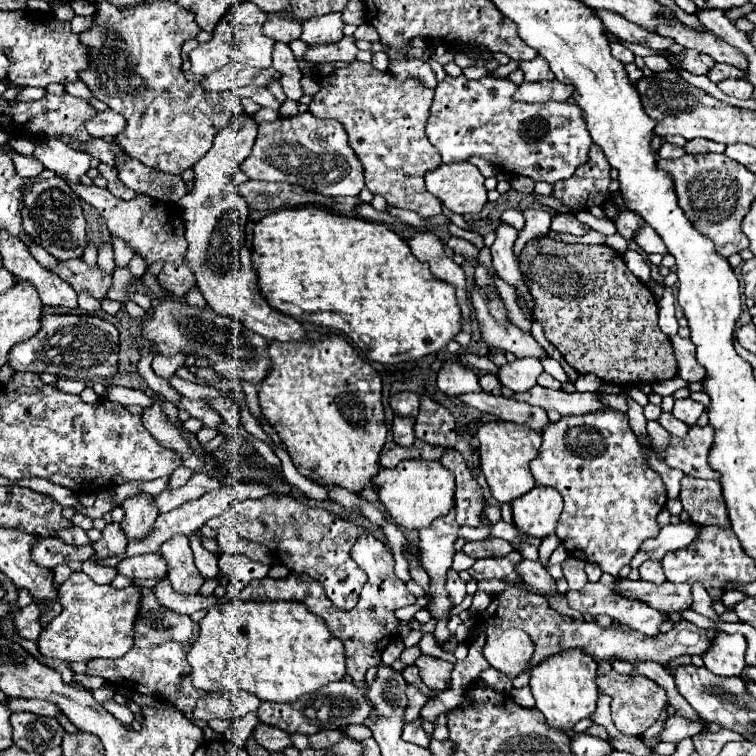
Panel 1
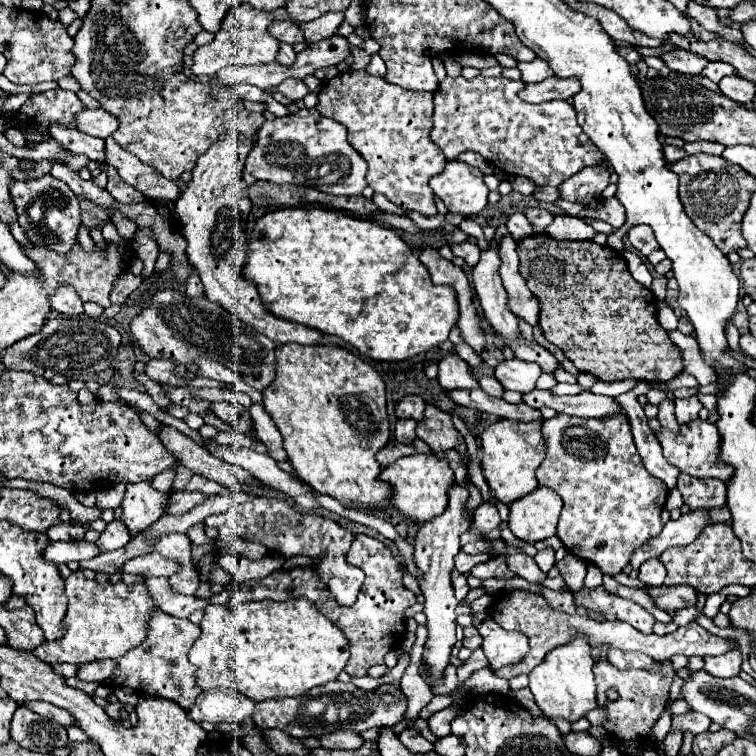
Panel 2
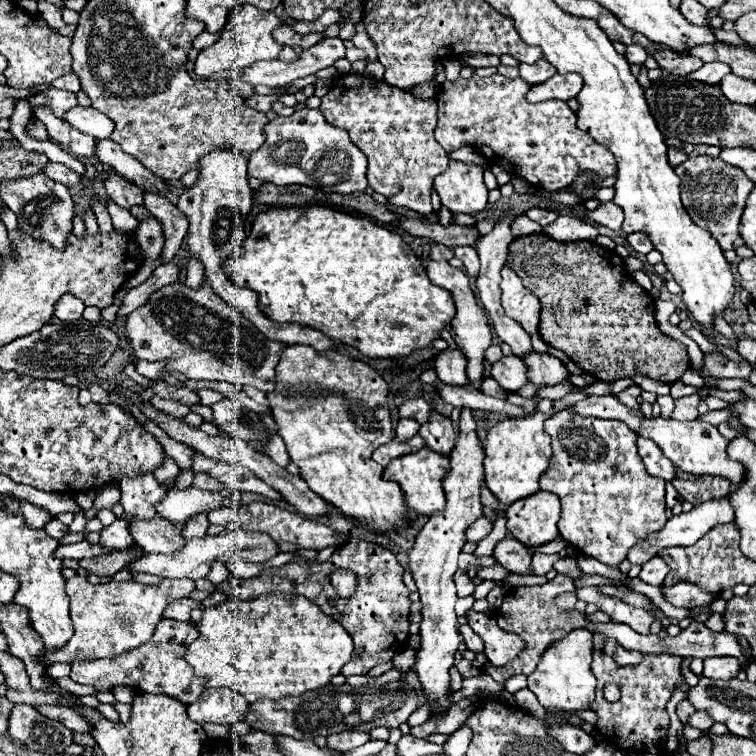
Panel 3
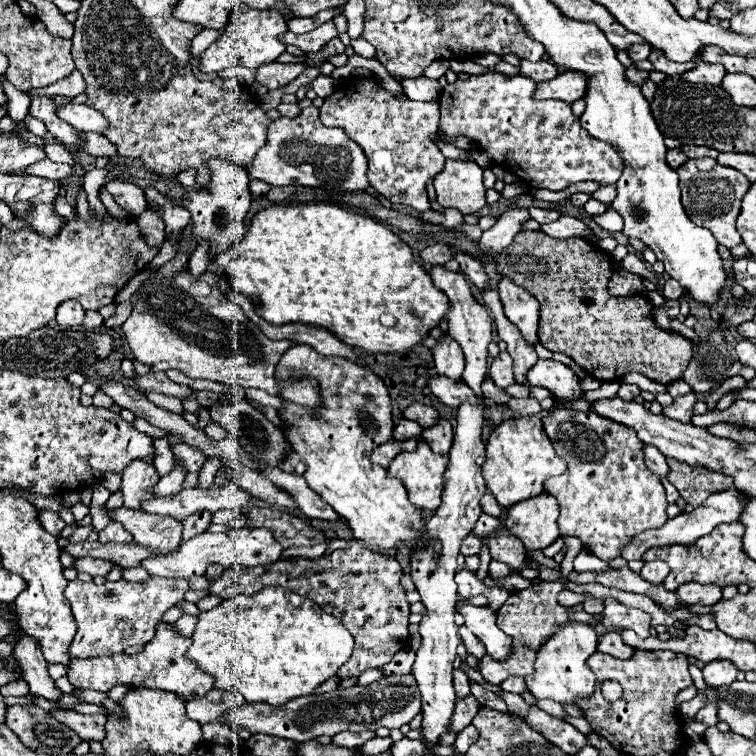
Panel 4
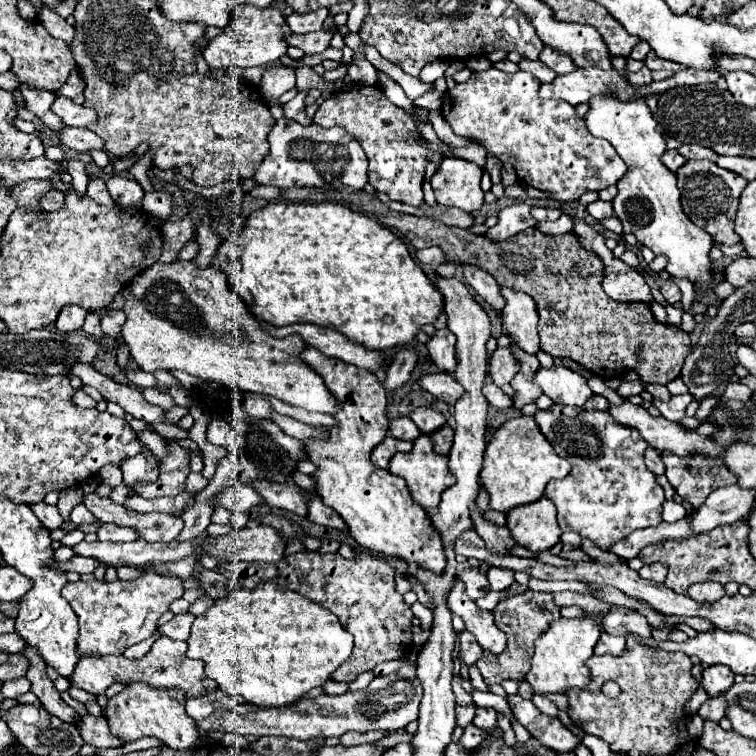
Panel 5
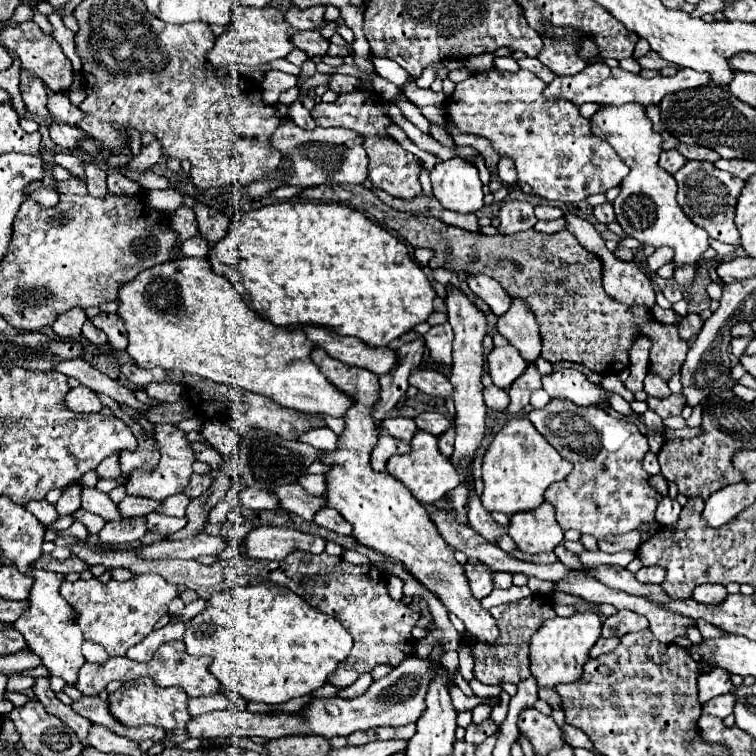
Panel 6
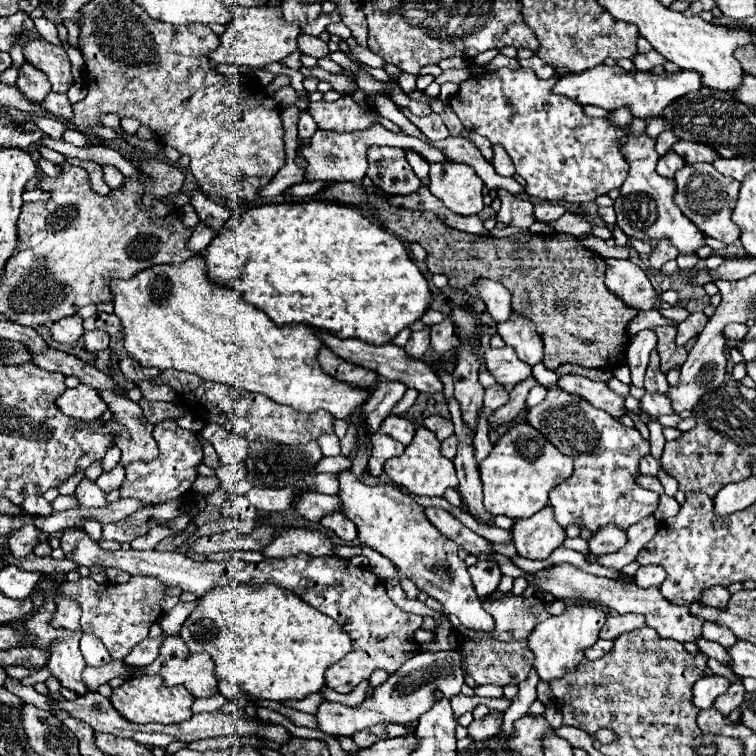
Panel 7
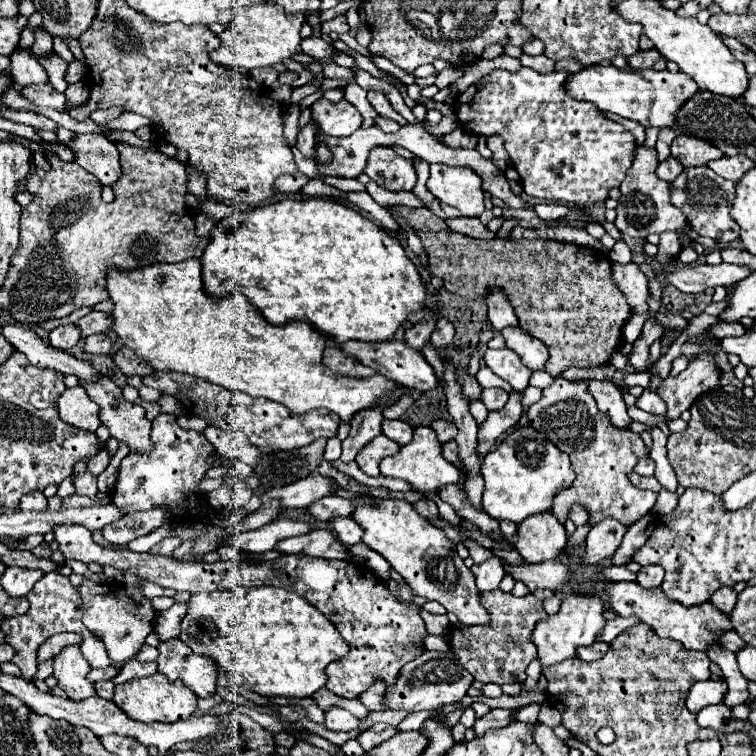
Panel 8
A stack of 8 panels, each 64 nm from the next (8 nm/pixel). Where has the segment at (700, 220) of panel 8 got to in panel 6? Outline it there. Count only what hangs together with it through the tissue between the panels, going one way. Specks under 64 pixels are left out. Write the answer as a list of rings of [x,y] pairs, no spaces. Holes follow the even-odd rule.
[[[688,160],[674,174],[674,178],[678,182],[678,204],[682,206],[684,214],[694,224],[704,228],[710,238],[720,240],[724,244],[740,246],[740,234],[734,224],[734,212],[736,212],[736,200],[738,200],[746,182],[724,172],[724,170],[718,170],[712,162],[706,162],[706,160],[702,160],[702,162]]]

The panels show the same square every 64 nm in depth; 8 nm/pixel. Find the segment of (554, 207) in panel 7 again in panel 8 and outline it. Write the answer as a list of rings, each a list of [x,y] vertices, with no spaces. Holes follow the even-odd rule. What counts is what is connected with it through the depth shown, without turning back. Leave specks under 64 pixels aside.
[[[548,202],[548,204],[536,204],[534,206],[534,212],[538,214],[540,220],[558,220],[558,218],[564,218],[568,214],[568,208],[564,204],[554,204],[554,202]]]

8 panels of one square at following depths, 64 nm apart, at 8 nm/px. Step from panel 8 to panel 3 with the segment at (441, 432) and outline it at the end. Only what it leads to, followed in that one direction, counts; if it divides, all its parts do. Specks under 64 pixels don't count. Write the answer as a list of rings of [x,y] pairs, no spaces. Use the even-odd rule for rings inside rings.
[[[408,398],[400,408],[398,408],[398,414],[400,418],[414,418],[418,420],[420,424],[424,424],[430,416],[432,408],[430,404],[424,400],[424,398]]]

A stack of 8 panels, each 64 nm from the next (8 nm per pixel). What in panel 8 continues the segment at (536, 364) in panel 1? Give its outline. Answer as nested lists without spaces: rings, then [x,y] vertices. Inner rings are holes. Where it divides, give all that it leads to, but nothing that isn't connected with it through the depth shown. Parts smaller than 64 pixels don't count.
[[[488,348],[484,354],[484,362],[496,376],[506,380],[514,390],[524,390],[528,386],[532,370],[520,362],[520,358],[514,350],[510,350],[510,348],[490,350]]]

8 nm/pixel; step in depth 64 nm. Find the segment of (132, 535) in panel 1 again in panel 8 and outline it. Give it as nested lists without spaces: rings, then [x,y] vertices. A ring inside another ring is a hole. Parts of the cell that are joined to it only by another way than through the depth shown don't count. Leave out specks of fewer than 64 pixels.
[[[100,378],[100,382],[90,384],[90,382],[82,382],[84,388],[88,390],[90,398],[96,400],[96,404],[100,406],[100,420],[108,426],[110,436],[116,438],[118,442],[128,444],[130,454],[132,452],[150,452],[152,450],[152,440],[150,440],[150,420],[144,416],[144,408],[140,404],[132,404],[128,400],[124,400],[122,396],[122,388],[118,388],[110,378]]]

